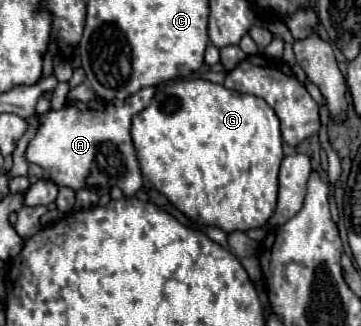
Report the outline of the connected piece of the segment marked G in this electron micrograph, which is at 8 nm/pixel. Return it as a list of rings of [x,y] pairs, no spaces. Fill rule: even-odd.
[[[203,79],[161,83],[149,107],[133,117],[131,137],[143,177],[195,223],[233,233],[263,227],[273,215],[283,139],[275,111],[261,97],[229,91]]]

